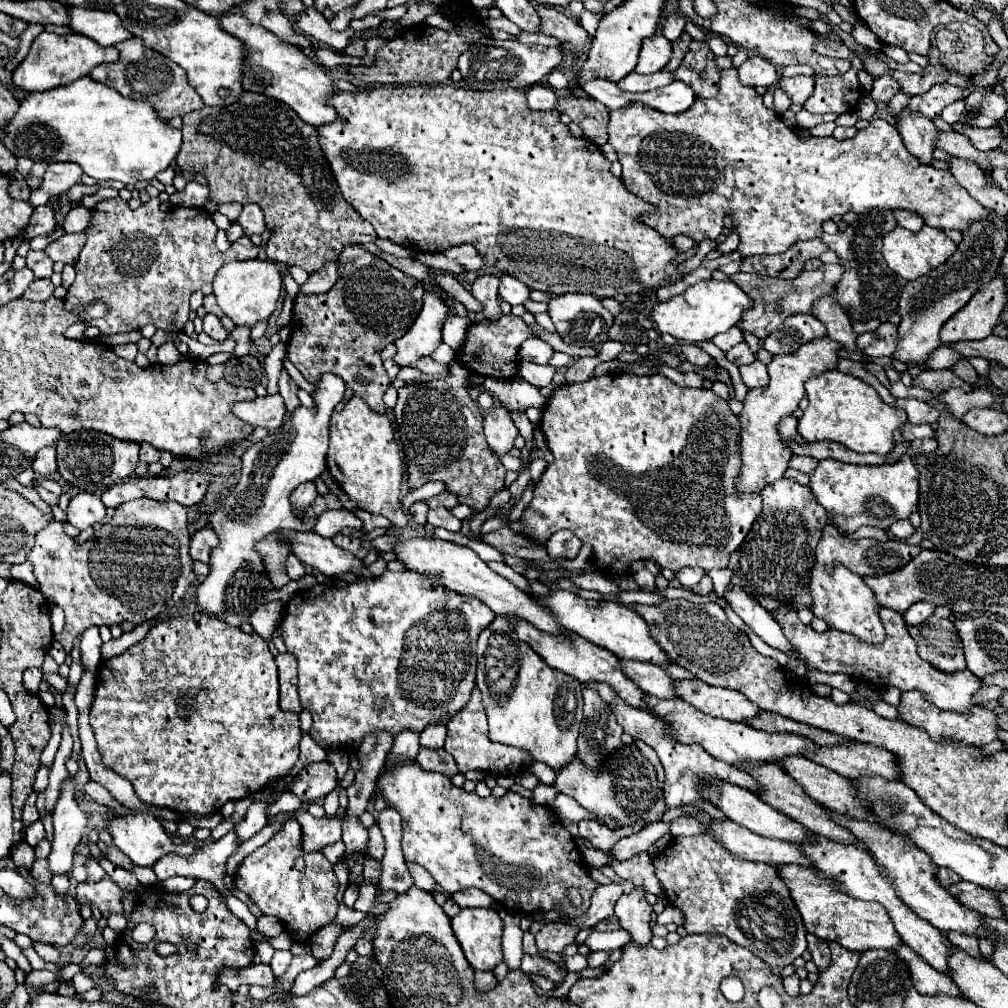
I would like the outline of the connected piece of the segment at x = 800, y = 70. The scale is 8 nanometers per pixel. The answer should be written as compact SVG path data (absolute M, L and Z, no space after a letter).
M790 65L782 69L782 77L788 78L798 74L814 76L813 69L808 65Z

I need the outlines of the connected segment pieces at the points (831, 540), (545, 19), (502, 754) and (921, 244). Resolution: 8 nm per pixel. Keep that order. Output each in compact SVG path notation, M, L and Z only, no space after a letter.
M834 525L824 527L824 535L816 547L816 561L824 565L826 571L832 571L836 565L848 567L852 573L858 573L860 577L870 577L870 575L884 575L892 573L896 569L902 569L912 557L920 553L918 545L908 545L904 541L874 541L874 539L852 539L848 535L842 535Z
M534 5L538 17L540 17L540 33L542 35L550 35L556 37L562 45L570 47L570 49L588 49L590 47L590 35L586 33L586 29L572 21L570 17L566 17L564 13L560 13L554 7L544 7L544 5Z
M478 689L472 691L472 697L468 705L454 715L454 719L448 721L448 737L444 749L454 757L458 769L462 773L466 771L486 771L492 775L508 775L508 777L518 777L528 763L534 759L528 753L522 753L522 749L514 749L510 745L494 743L488 737L488 723L486 723L486 711L482 705L482 693Z
M924 225L918 233L906 231L904 227L896 227L894 231L890 231L884 237L884 247L882 247L882 255L884 255L884 261L888 263L888 267L908 281L914 281L914 279L926 275L930 269L942 265L954 253L956 253L956 243L942 229L934 229L928 225Z

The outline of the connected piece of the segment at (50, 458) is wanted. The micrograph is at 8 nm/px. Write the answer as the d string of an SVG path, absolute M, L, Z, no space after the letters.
M52 447L40 449L34 463L32 463L32 469L40 477L48 477L48 475L56 473L56 451Z

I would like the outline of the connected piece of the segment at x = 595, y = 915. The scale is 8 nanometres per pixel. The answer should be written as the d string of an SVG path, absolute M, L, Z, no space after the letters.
M610 883L610 885L600 885L590 901L590 909L586 915L580 915L578 919L572 919L570 923L576 927L594 927L598 921L610 919L614 915L614 903L622 895L622 885L620 883Z

